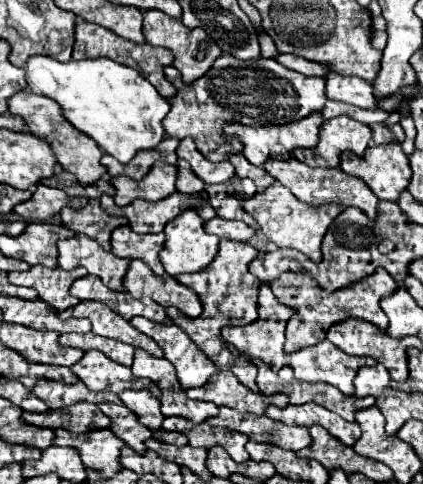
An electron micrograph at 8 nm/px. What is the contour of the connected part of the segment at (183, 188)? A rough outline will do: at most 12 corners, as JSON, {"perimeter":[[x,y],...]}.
{"perimeter":[[177,161],[175,189],[207,199],[205,183],[191,173],[187,161]]}

